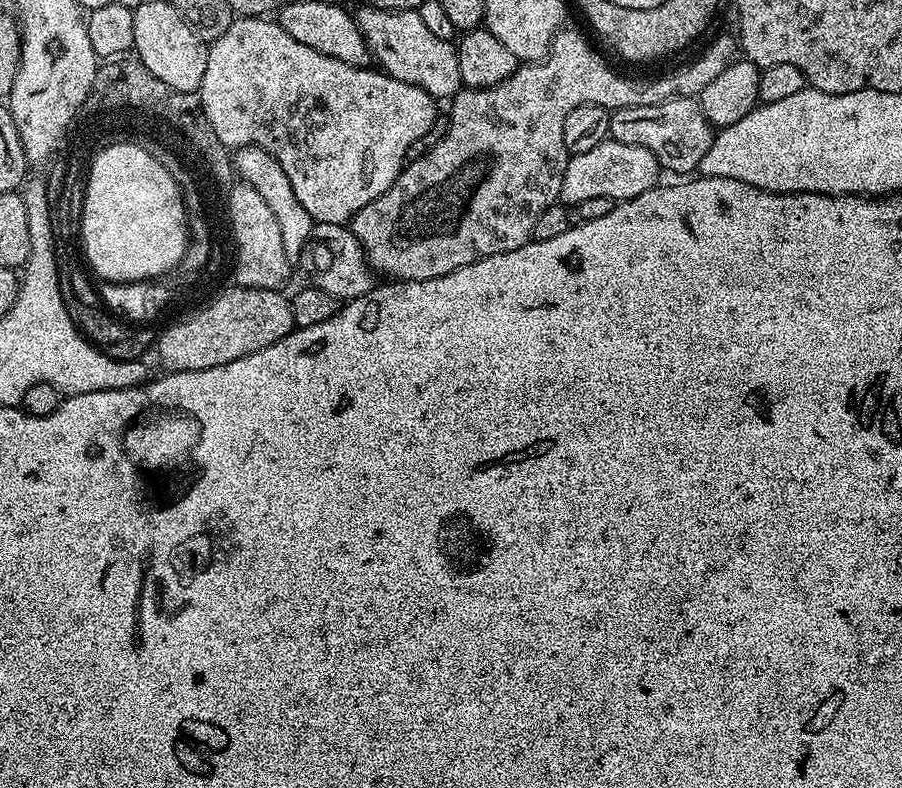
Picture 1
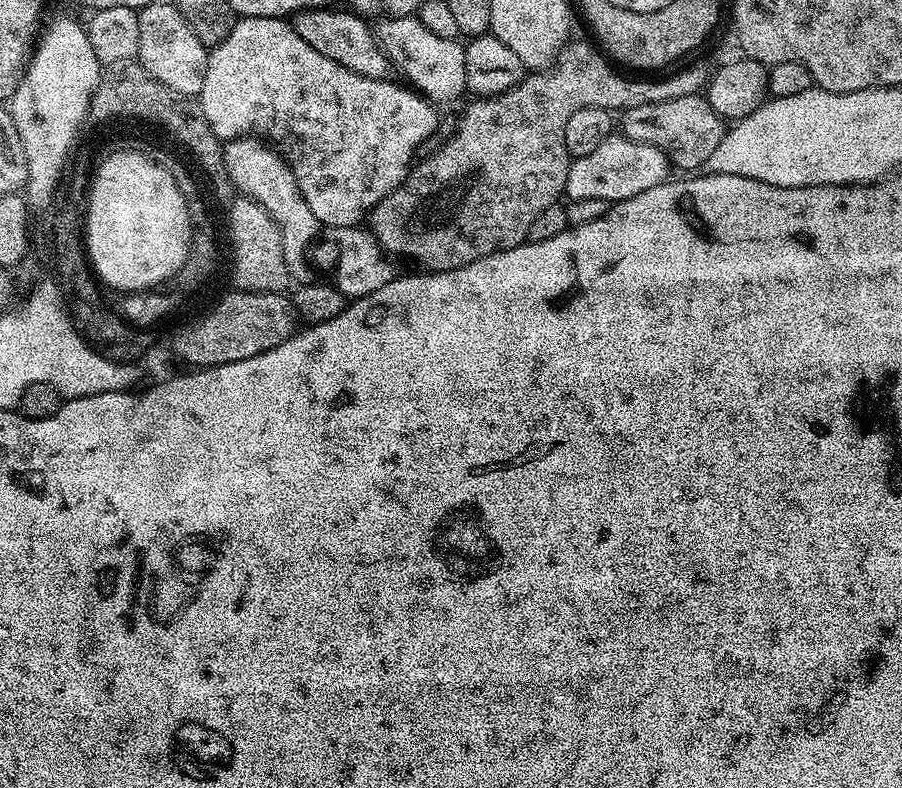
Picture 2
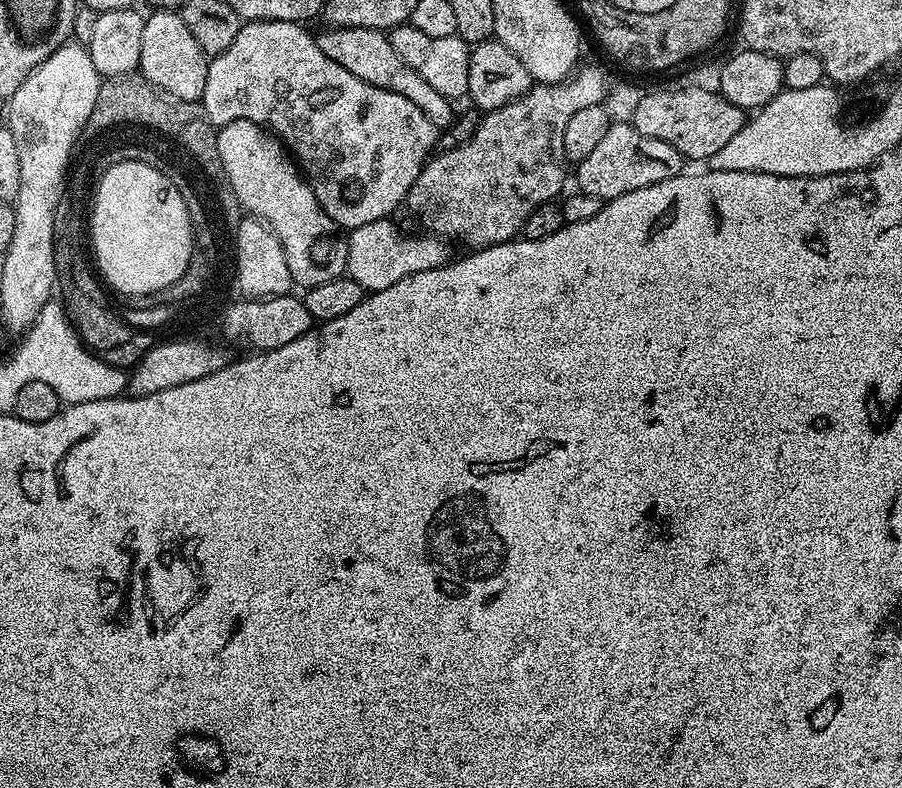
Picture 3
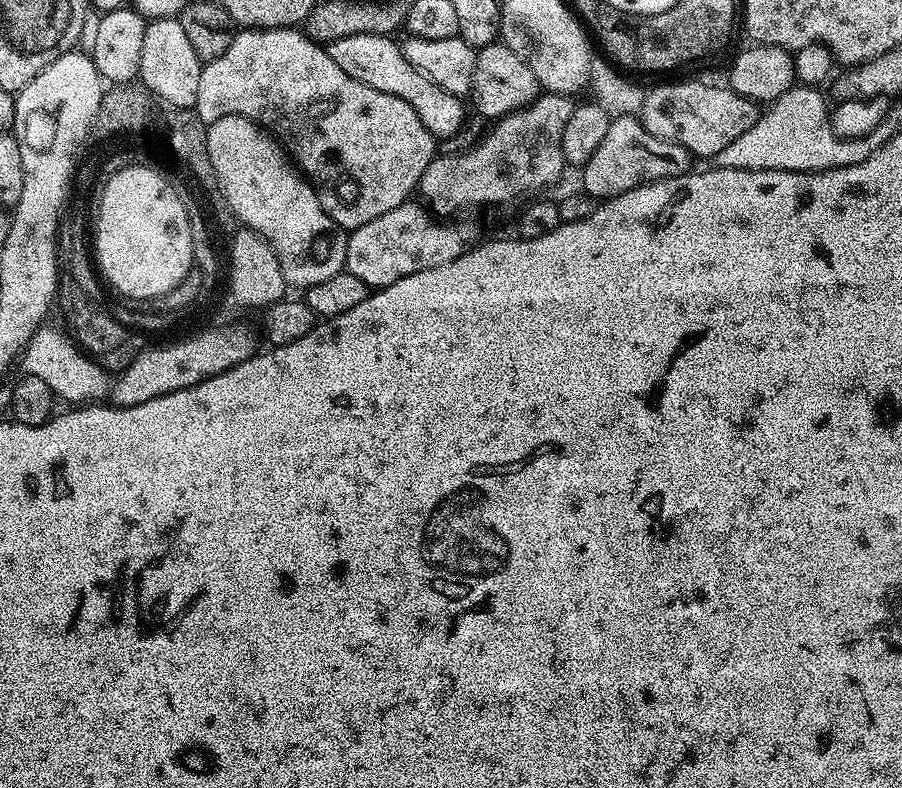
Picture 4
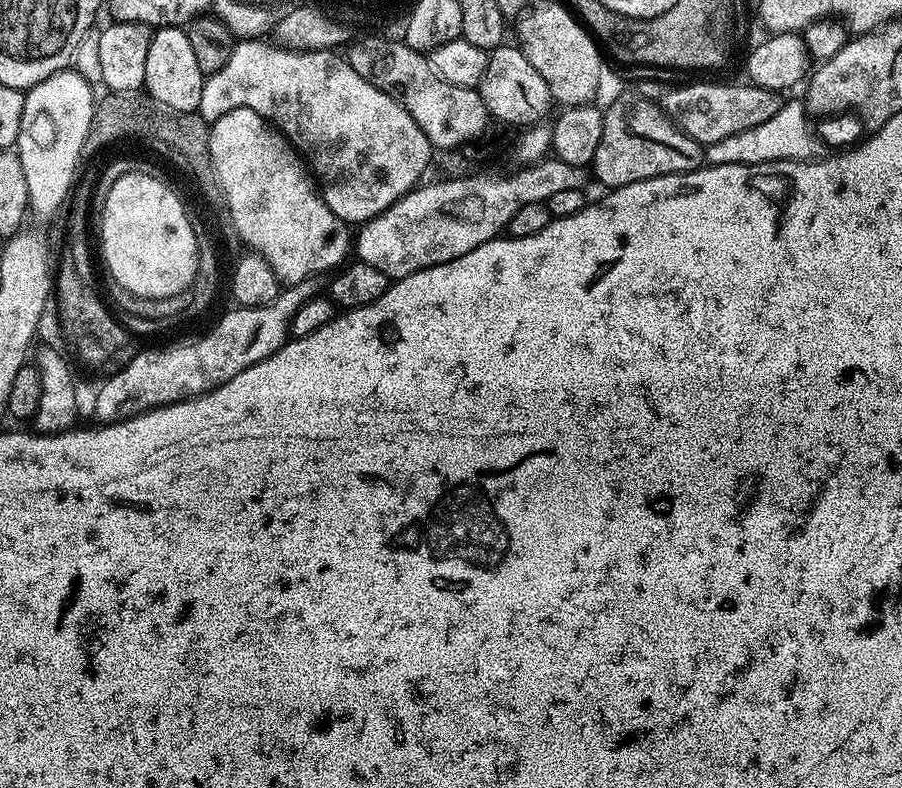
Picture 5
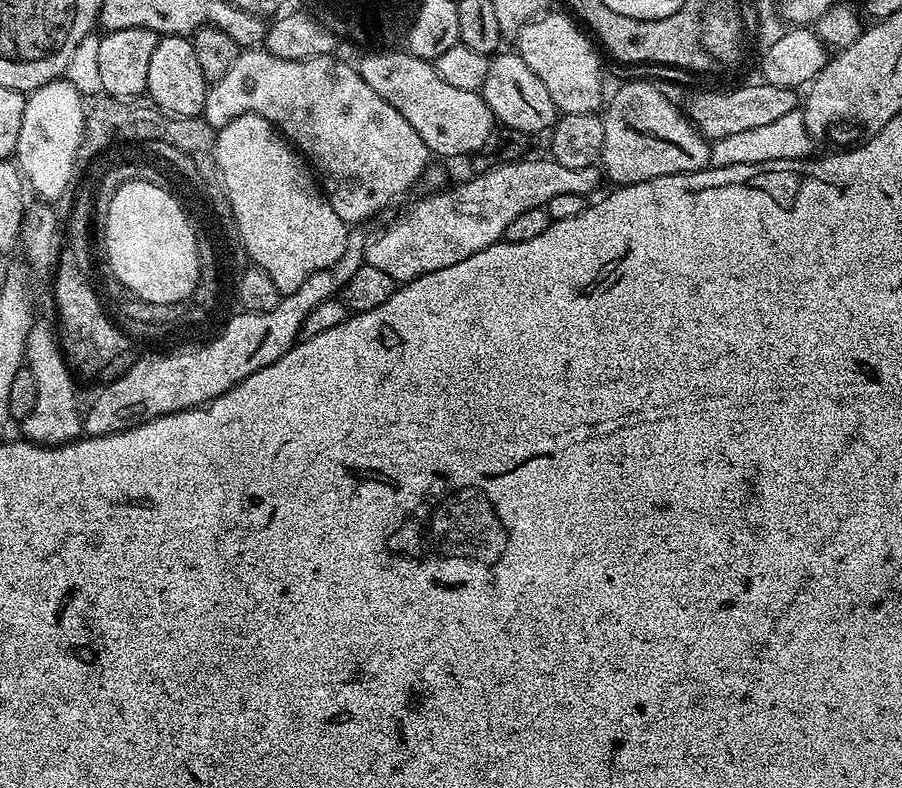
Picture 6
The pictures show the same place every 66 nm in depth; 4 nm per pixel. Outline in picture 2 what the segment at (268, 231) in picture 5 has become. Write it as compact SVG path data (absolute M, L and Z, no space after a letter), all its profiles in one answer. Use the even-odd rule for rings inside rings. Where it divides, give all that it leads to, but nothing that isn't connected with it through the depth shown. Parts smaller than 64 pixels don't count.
M242 136L241 144L233 144L232 148L229 149L228 166L232 169L232 176L236 178L236 183L240 184L244 191L250 192L253 196L256 196L256 199L260 199L272 221L279 226L282 234L282 250L284 251L289 273L295 279L297 276L297 281L307 281L309 279L308 247L311 246L316 231L321 231L322 225L319 220L314 218L314 210L310 210L310 206L306 206L306 198L302 198L302 190L298 190L298 182L294 178L292 167L289 166L288 161L280 155L275 147L269 146L263 139Z

